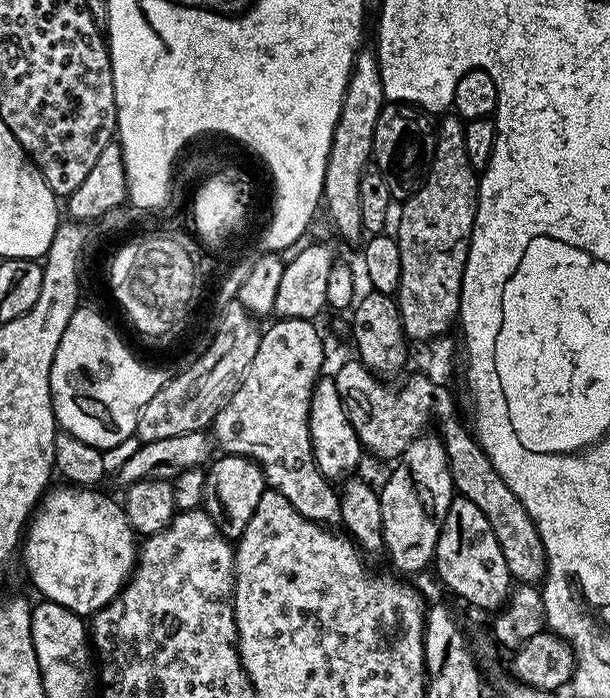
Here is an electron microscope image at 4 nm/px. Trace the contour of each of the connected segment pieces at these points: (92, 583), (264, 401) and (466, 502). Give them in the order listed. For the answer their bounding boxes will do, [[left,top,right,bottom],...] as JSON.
[[22,486,138,618],[210,318,340,526],[435,494,514,610]]

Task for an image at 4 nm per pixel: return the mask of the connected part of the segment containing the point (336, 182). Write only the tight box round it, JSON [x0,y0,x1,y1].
[323,50,386,240]

